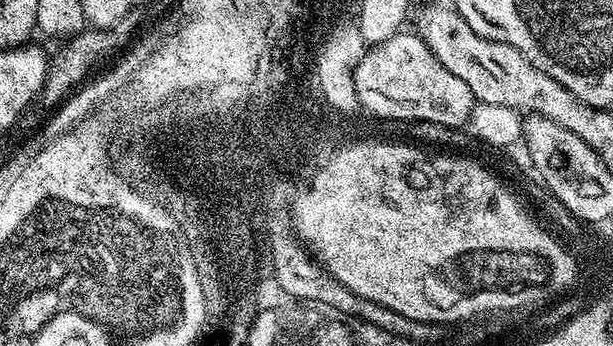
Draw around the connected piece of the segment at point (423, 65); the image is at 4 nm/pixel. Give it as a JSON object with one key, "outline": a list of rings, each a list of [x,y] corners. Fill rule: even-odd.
{"outline":[[[401,31],[382,44],[371,46],[354,73],[361,108],[382,119],[424,121],[442,127],[467,124],[475,105],[471,88],[448,71],[415,32]]]}

